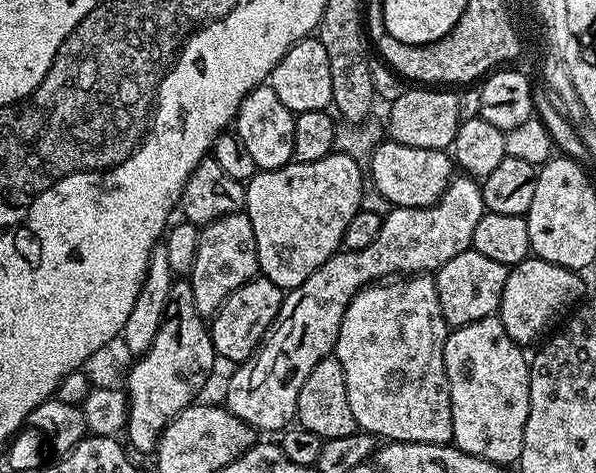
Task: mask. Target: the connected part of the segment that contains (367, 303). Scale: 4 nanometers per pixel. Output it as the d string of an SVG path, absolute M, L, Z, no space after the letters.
M433 275L390 278L354 295L344 310L332 355L344 366L348 406L352 406L352 418L361 431L387 441L453 441L450 387L442 349L447 335Z

